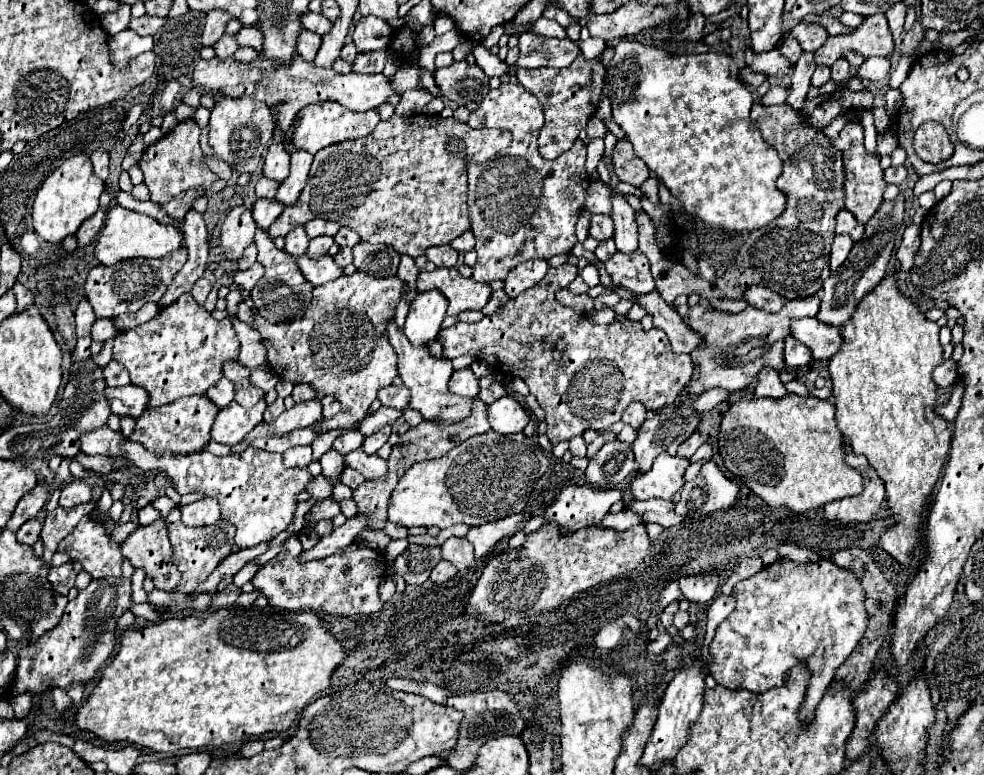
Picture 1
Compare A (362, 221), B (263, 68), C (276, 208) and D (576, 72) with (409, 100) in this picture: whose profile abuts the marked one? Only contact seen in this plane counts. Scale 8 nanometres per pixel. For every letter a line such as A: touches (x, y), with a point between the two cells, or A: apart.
A: touches (409, 114)
B: touches (408, 91)
C: apart
D: apart

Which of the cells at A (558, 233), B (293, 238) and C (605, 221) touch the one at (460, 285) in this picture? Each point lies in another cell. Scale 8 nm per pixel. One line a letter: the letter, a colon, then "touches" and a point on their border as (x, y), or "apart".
A: touches (478, 281)
B: apart
C: apart

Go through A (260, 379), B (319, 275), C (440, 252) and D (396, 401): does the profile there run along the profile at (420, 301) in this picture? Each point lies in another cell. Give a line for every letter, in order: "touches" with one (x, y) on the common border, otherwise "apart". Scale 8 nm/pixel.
A: apart
B: apart
C: apart
D: apart

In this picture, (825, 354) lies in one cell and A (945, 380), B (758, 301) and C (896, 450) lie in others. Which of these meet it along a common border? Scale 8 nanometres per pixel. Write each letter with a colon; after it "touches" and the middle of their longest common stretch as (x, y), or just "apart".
A: apart
B: apart
C: touches (840, 346)

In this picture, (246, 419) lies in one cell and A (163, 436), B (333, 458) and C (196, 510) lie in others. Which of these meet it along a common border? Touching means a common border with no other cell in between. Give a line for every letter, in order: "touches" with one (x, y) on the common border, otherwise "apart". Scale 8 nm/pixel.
A: touches (212, 424)
B: apart
C: apart

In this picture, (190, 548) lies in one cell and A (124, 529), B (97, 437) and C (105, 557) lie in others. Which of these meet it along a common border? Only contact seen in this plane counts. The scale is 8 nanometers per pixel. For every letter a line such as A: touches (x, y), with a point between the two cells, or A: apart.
A: apart
B: touches (234, 528)
C: apart

